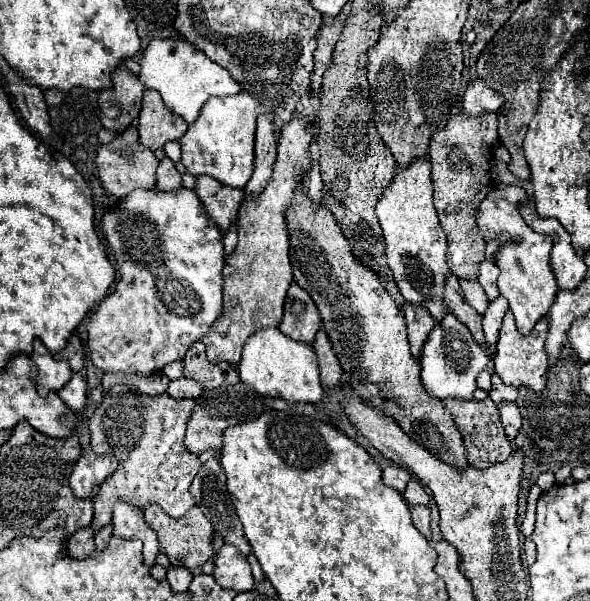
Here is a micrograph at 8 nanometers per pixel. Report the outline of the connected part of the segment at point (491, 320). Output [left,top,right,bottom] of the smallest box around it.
[482,296,508,350]

